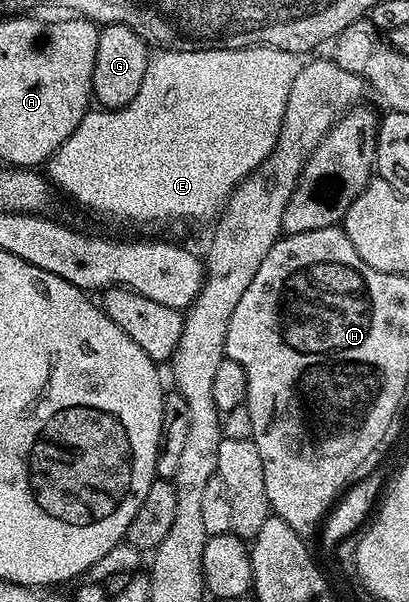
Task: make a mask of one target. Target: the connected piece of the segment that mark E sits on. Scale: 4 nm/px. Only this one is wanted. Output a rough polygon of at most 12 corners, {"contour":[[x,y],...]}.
{"contour":[[159,50],[45,165],[91,212],[214,221],[301,60]]}

